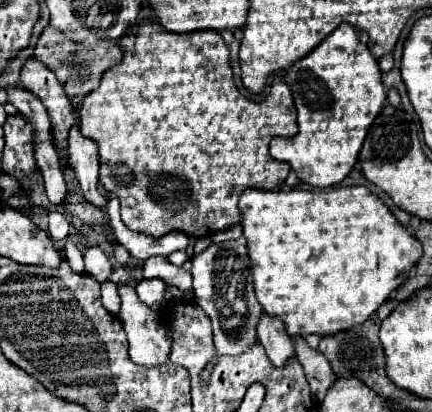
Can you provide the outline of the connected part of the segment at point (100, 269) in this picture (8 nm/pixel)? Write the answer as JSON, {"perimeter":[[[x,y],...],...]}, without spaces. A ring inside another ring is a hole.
{"perimeter":[[[88,248],[84,252],[84,264],[86,264],[86,274],[90,274],[92,278],[96,278],[98,282],[104,282],[108,280],[110,272],[112,272],[112,266],[106,258],[106,254],[100,250],[100,248]]]}

